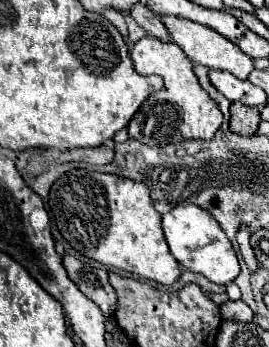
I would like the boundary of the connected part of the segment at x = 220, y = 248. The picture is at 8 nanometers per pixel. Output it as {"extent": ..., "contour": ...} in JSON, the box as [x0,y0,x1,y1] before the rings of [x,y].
{"extent":[163,204,241,286],"contour":[[[193,204],[175,206],[173,210],[169,210],[163,216],[163,232],[165,232],[171,254],[187,270],[203,274],[207,280],[211,280],[215,284],[223,284],[223,286],[227,286],[229,282],[233,282],[237,278],[241,268],[239,268],[237,254],[233,250],[233,244],[221,230],[219,222],[209,212],[205,212]]]}

